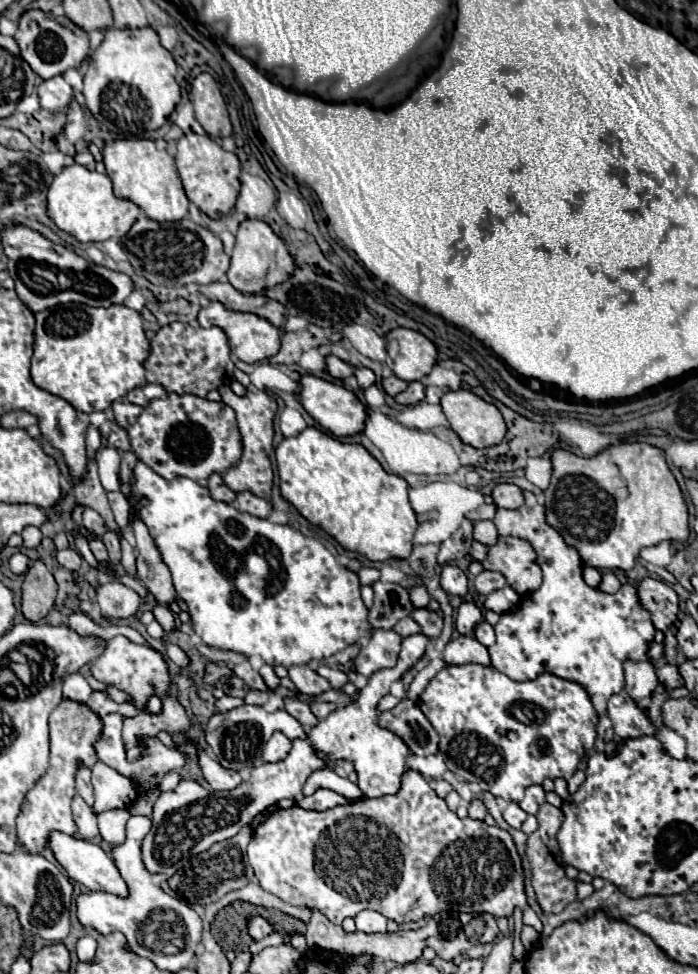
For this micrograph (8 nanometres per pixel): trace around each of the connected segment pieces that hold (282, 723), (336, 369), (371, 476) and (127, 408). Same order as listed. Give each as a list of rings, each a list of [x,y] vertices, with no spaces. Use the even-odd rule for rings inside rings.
[[[242,705],[238,709],[226,711],[226,713],[214,713],[210,719],[218,719],[218,721],[212,723],[214,727],[206,729],[206,741],[212,747],[212,751],[218,755],[218,763],[232,771],[252,769],[252,767],[260,765],[262,763],[262,747],[266,745],[266,741],[270,739],[270,735],[274,731],[282,731],[290,739],[306,735],[302,725],[298,725],[298,721],[282,709],[276,713],[268,713],[256,705]]]
[[[328,355],[326,357],[326,367],[328,367],[328,373],[336,379],[346,379],[350,375],[354,375],[354,367],[342,359],[338,359],[336,355]]]
[[[306,427],[276,447],[276,465],[282,497],[310,523],[334,535],[344,549],[362,553],[370,561],[410,557],[418,521],[408,501],[408,481],[386,473],[362,445],[342,443],[316,427]]]
[[[124,401],[124,403],[114,403],[114,421],[116,421],[120,427],[128,429],[128,427],[138,419],[138,415],[140,415],[142,411],[144,411],[144,409],[142,409],[140,405],[134,405],[134,403],[128,403],[128,401]]]

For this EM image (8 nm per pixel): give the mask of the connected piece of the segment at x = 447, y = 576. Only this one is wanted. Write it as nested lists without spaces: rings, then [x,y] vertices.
[[[444,565],[440,583],[448,595],[460,595],[464,597],[468,593],[468,577],[466,573],[456,565]]]

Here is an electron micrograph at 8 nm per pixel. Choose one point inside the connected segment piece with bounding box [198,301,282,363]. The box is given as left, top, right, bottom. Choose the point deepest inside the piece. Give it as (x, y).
(252, 338)

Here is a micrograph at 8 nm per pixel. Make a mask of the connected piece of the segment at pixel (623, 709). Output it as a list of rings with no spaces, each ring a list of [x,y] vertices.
[[[618,693],[610,697],[608,717],[612,721],[614,733],[620,739],[634,739],[658,733],[658,727],[650,721],[646,709],[640,707],[628,693]]]

